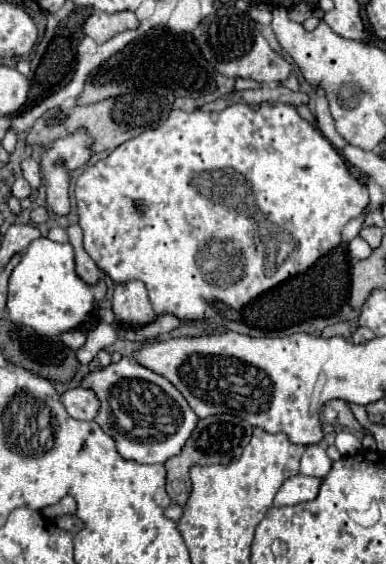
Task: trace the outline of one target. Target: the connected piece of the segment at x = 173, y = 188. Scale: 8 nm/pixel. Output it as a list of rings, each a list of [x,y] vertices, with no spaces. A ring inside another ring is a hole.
[[[232,104],[224,108],[222,112],[184,112],[184,110],[172,110],[168,120],[154,128],[146,130],[140,136],[120,144],[114,152],[110,152],[108,158],[96,162],[88,170],[82,172],[82,176],[76,182],[76,204],[78,204],[78,216],[80,216],[80,228],[84,234],[84,250],[88,256],[98,264],[102,272],[106,272],[114,282],[128,282],[128,280],[142,280],[148,288],[150,302],[154,306],[156,314],[170,312],[182,320],[200,320],[204,318],[206,304],[220,300],[226,302],[232,308],[242,308],[258,294],[266,292],[268,288],[280,284],[282,280],[304,272],[310,268],[320,256],[324,256],[328,250],[336,248],[340,244],[340,232],[342,228],[356,216],[362,214],[362,210],[370,204],[368,188],[360,180],[356,180],[346,160],[340,156],[340,152],[318,132],[314,124],[304,120],[296,106],[292,104],[260,104],[258,110],[248,104]],[[134,202],[144,204],[144,214],[134,208]]]

